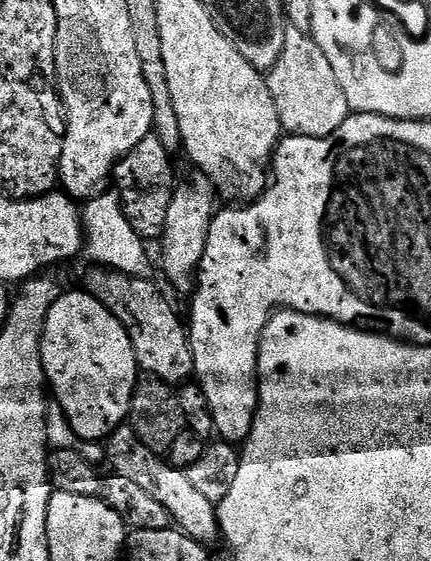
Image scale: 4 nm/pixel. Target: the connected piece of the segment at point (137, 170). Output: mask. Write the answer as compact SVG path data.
M153 134L145 136L135 149L114 165L113 183L118 183L116 195L122 201L122 209L132 222L139 236L147 242L157 241L168 222L168 206L172 206L172 198L176 187L174 180L174 164L172 153L166 149L164 142Z

